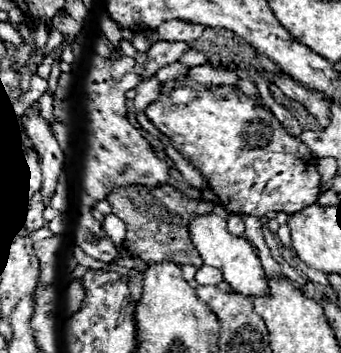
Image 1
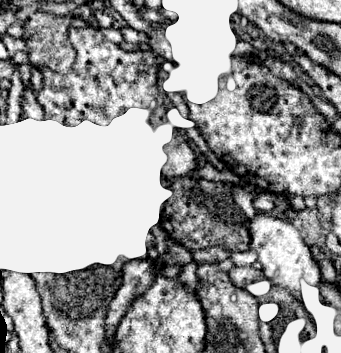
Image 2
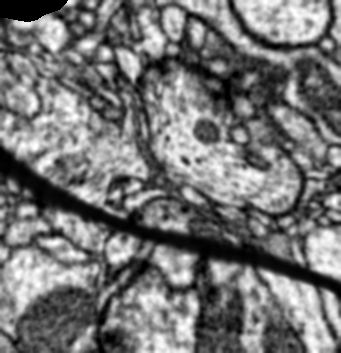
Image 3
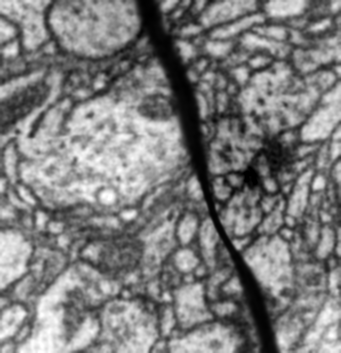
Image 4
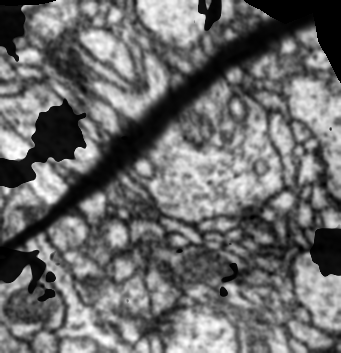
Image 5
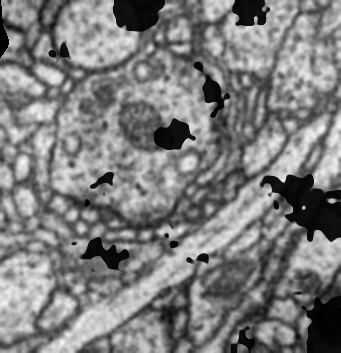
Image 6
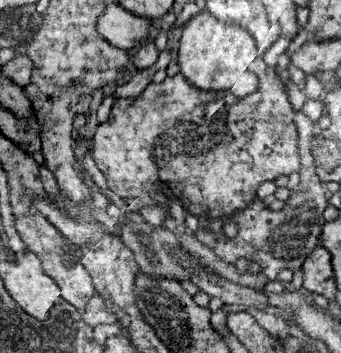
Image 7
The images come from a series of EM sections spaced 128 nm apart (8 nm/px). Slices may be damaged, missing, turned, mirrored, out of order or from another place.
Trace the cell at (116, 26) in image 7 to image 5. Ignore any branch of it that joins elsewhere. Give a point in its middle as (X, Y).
(107, 48)

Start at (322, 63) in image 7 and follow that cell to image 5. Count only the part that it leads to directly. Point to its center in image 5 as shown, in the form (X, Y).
(319, 60)

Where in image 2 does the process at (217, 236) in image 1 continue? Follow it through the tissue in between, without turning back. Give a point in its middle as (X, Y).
(287, 260)

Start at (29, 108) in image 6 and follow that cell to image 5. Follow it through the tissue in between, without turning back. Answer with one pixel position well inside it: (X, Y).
(271, 102)

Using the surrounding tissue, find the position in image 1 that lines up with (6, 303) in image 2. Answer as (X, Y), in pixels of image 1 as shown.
(0, 299)

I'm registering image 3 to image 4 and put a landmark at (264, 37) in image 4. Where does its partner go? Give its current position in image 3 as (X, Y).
(49, 61)

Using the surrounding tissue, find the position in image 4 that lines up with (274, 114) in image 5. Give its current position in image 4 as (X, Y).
(51, 119)

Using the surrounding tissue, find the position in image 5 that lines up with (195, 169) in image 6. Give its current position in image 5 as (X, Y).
(135, 171)

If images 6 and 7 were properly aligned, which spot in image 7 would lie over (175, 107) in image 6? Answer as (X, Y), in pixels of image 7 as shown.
(139, 137)

